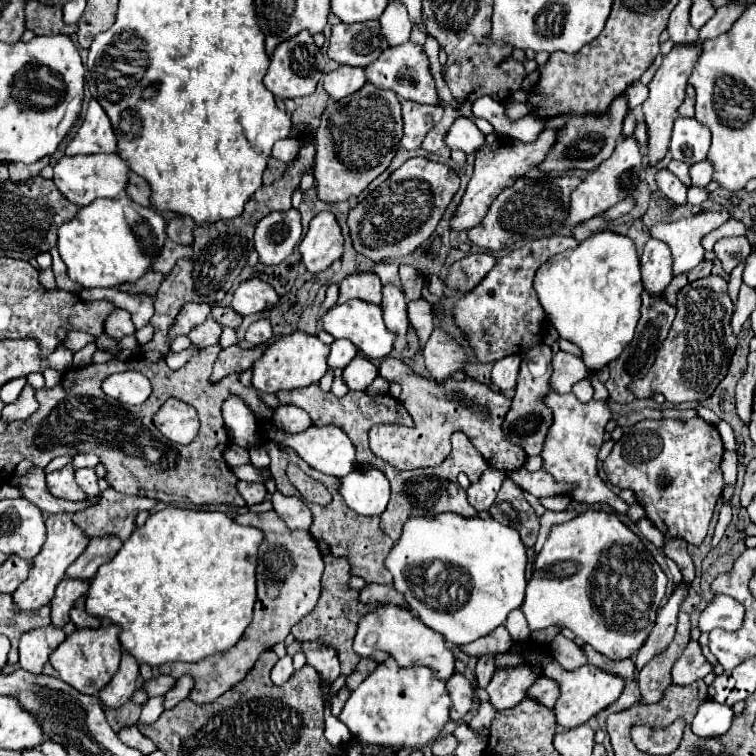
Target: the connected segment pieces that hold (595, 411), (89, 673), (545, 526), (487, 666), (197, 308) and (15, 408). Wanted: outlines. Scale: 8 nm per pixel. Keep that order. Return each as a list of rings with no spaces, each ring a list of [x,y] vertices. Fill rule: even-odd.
[[[549,391],[549,395],[543,399],[543,403],[553,411],[553,425],[547,433],[541,457],[543,457],[543,471],[547,471],[555,481],[563,481],[573,485],[571,497],[575,501],[583,503],[607,503],[617,513],[627,515],[629,503],[625,503],[617,493],[609,489],[609,485],[599,477],[597,471],[597,453],[605,441],[605,427],[611,421],[611,409],[609,399],[603,401],[587,401],[581,403],[573,393],[557,395],[555,391]]]
[[[101,625],[97,629],[75,629],[49,657],[51,665],[59,671],[59,677],[75,687],[79,693],[97,695],[117,673],[121,661],[119,649],[119,627],[117,625]]]
[[[567,509],[567,511],[545,511],[543,515],[541,515],[541,529],[539,529],[539,537],[537,537],[537,543],[535,543],[535,553],[532,561],[532,571],[534,569],[535,557],[539,553],[539,549],[543,547],[543,543],[545,543],[545,539],[549,537],[549,533],[551,533],[551,527],[553,525],[559,525],[559,523],[565,523],[567,519],[573,519],[575,517],[575,511],[573,509]]]
[[[493,653],[481,655],[479,661],[477,661],[477,665],[475,665],[475,675],[477,675],[477,681],[479,681],[481,689],[485,689],[485,685],[489,683],[489,679],[491,679],[491,675],[495,671],[495,667],[491,665],[491,657],[497,657],[497,655],[493,655]]]
[[[187,303],[187,305],[183,305],[183,309],[177,315],[179,333],[187,335],[195,325],[201,325],[207,319],[209,311],[211,311],[211,307],[207,303]]]
[[[27,385],[15,403],[3,407],[1,419],[7,421],[7,423],[13,423],[13,421],[31,417],[37,409],[39,409],[39,403],[37,403],[37,399],[35,399],[35,389],[33,389],[31,385]]]

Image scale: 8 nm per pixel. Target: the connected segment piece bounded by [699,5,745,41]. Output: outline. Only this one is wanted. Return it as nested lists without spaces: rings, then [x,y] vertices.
[[[723,5],[717,9],[717,13],[699,29],[699,39],[715,39],[721,33],[725,33],[727,29],[731,29],[731,25],[741,17],[741,13],[745,11],[745,5]]]

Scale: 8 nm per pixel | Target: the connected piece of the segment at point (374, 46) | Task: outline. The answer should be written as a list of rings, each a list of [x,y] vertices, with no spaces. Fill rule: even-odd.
[[[363,21],[355,25],[339,23],[333,25],[327,55],[351,67],[365,67],[373,63],[389,47],[385,35],[381,33],[379,21]]]

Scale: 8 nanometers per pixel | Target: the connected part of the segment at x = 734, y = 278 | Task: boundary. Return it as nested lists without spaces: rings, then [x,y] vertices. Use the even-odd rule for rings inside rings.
[[[745,261],[741,263],[741,265],[737,265],[733,271],[731,271],[731,279],[729,279],[729,295],[731,295],[731,299],[733,299],[733,303],[735,303],[735,299],[737,299],[737,293],[739,293],[739,287],[741,287],[741,273],[743,273],[743,269],[745,269]]]

